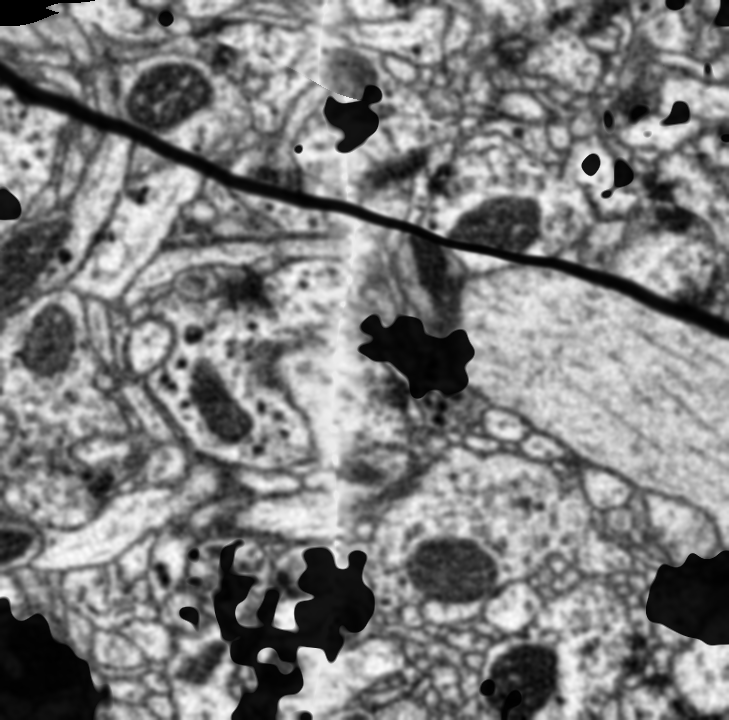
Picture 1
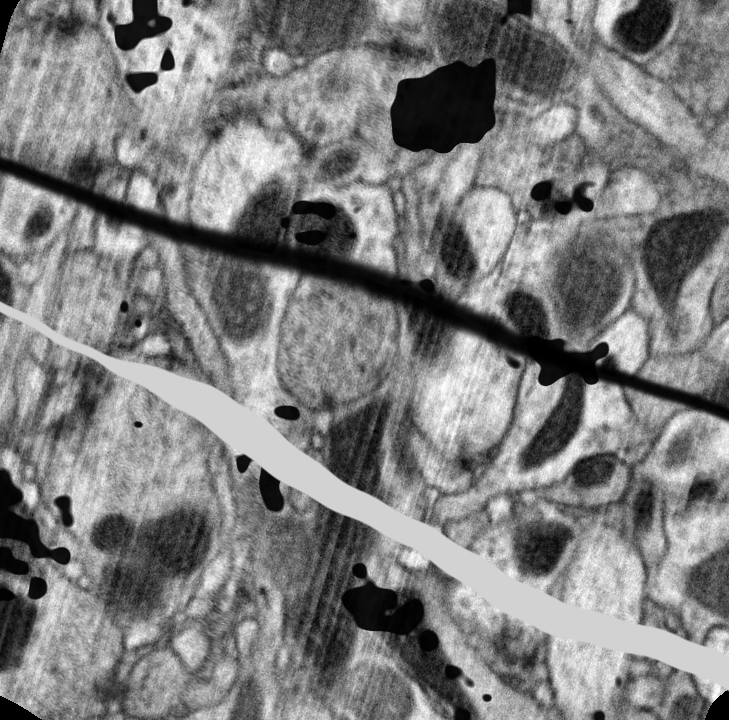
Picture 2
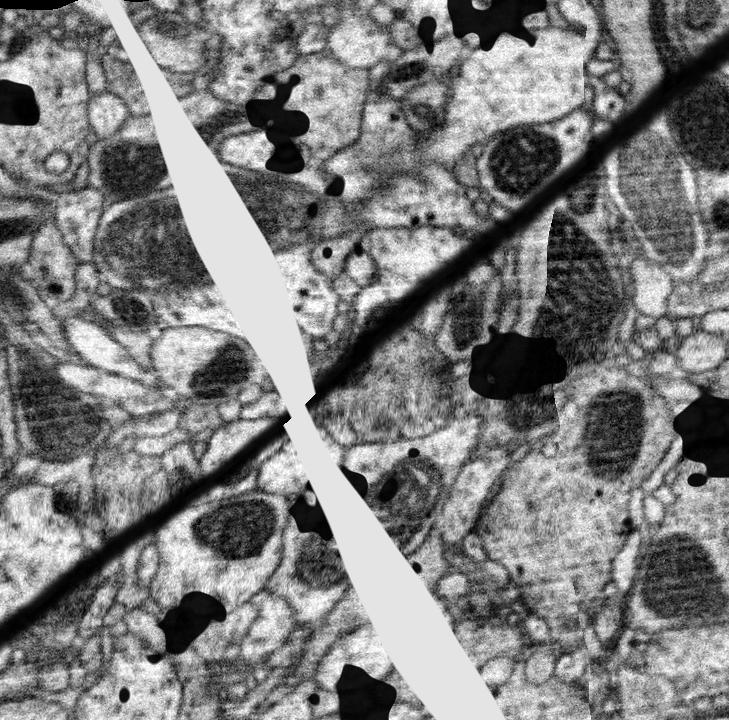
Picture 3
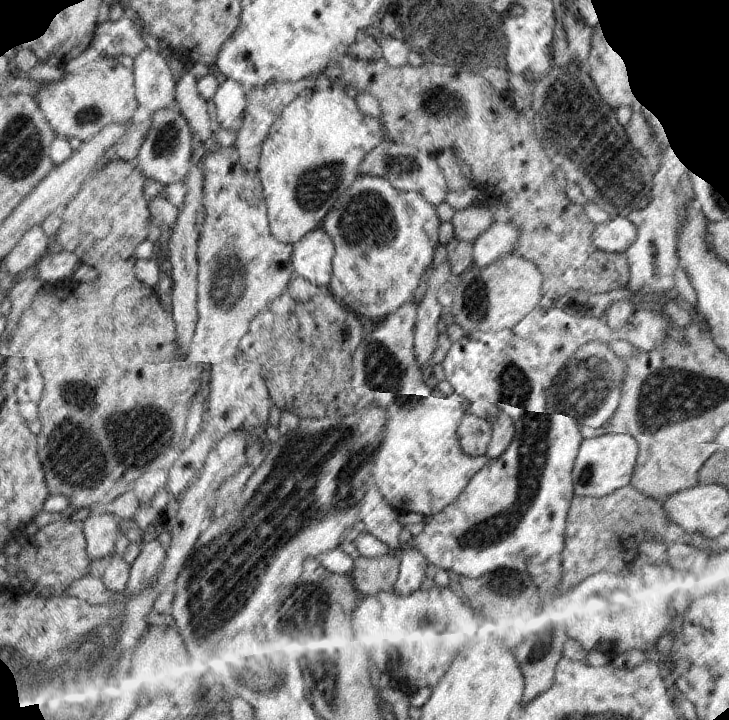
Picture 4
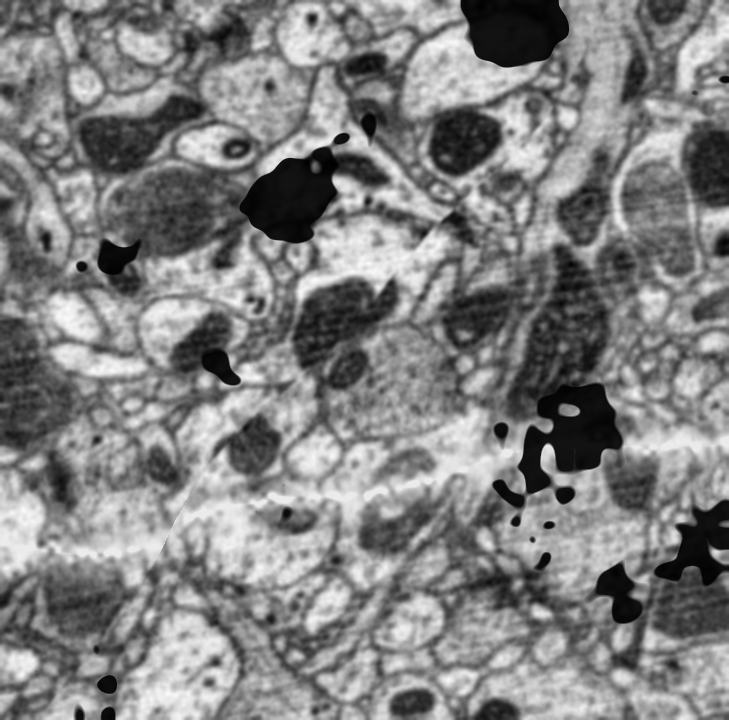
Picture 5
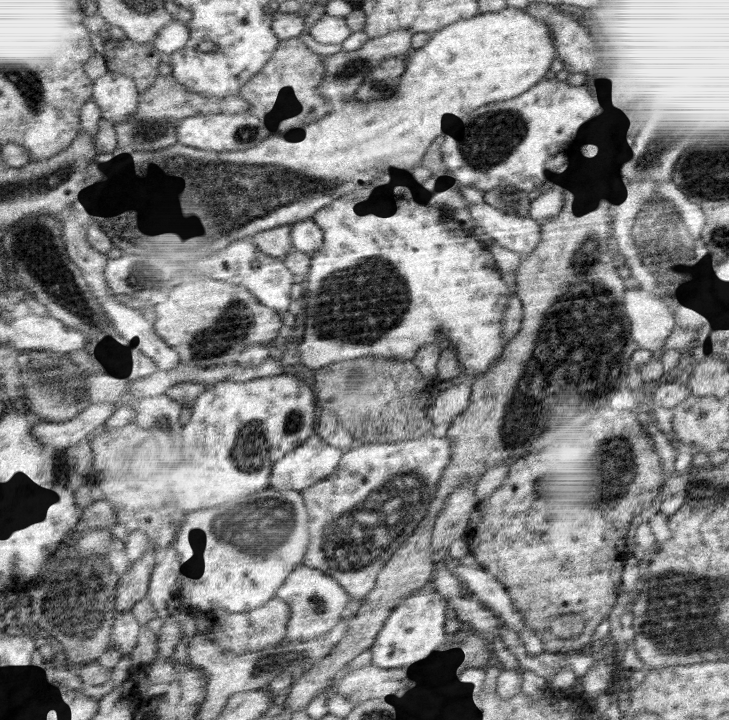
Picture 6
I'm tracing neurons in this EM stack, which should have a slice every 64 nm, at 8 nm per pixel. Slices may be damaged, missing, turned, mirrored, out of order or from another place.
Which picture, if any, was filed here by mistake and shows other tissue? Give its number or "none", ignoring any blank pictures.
1

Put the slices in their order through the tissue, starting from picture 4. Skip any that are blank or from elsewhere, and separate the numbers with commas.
4, 2, 5, 3, 6

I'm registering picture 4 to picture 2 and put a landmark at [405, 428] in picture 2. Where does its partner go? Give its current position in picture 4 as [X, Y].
[357, 461]

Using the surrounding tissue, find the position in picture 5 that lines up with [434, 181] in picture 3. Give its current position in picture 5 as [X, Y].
[374, 170]

